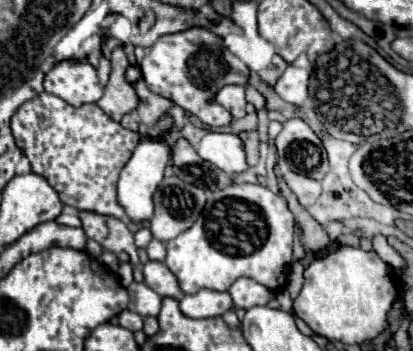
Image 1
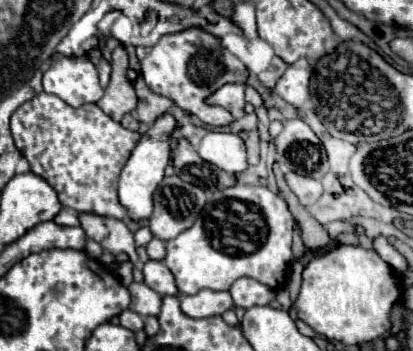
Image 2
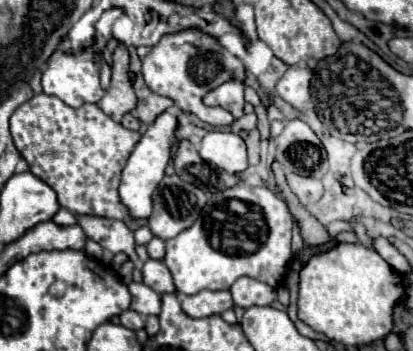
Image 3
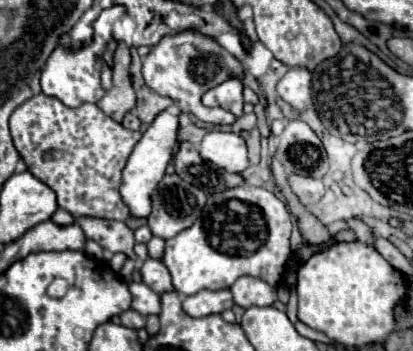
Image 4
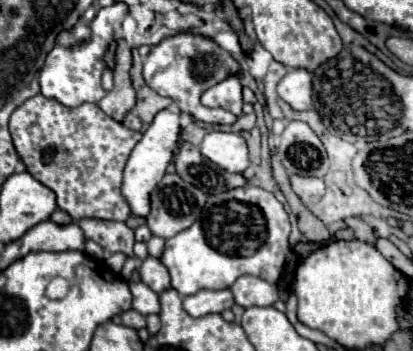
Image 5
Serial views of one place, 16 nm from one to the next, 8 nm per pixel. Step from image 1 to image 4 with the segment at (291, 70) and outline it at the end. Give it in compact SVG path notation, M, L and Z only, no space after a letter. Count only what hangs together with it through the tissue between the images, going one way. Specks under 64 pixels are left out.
M288 68L288 72L282 76L282 80L276 86L276 92L282 100L286 100L292 108L304 110L312 102L310 92L310 70L306 68Z

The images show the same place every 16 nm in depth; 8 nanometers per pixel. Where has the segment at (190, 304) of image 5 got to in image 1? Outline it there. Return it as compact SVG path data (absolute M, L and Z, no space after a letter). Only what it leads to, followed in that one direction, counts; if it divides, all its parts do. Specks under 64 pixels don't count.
M200 290L196 294L186 294L178 306L180 312L188 318L214 318L232 308L232 298L228 292Z

